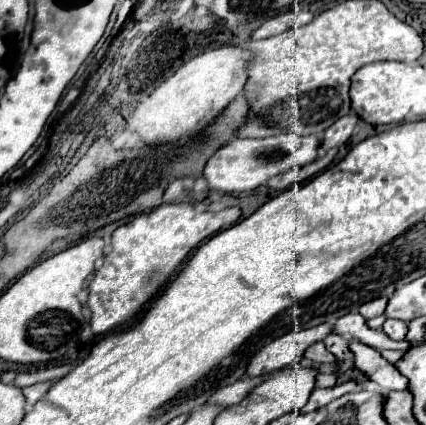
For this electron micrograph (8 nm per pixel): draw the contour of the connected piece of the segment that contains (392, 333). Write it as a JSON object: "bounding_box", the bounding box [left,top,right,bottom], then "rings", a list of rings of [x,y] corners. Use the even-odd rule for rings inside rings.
{"bounding_box":[383,320,407,340],"rings":[[[385,320],[383,324],[383,332],[391,338],[391,340],[403,340],[405,338],[405,330],[407,330],[407,322],[403,320]]]}

